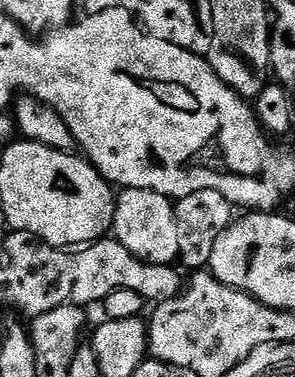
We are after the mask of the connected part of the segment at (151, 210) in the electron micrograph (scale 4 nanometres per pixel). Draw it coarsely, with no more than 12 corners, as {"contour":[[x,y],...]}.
{"contour":[[116,194],[112,236],[148,265],[179,258],[174,202]]}

